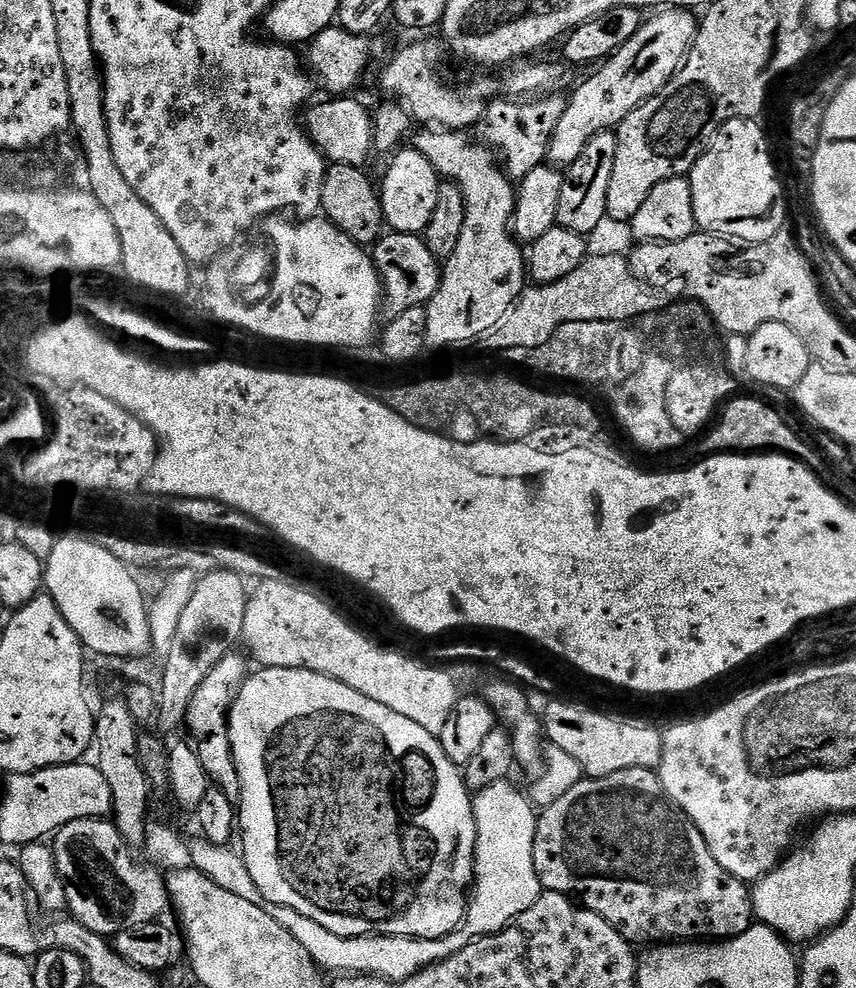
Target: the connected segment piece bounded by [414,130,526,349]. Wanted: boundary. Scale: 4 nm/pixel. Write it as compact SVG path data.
M420 131L422 132L414 140L414 147L435 166L445 181L457 184L466 202L466 223L462 226L462 238L458 238L458 250L454 250L452 257L443 265L438 290L426 305L427 347L448 348L451 344L479 341L491 328L498 326L502 314L510 310L512 303L526 287L526 252L511 228L512 218L516 213L518 188L507 171L501 165L500 168L496 165L497 153L475 139L472 141L467 131Z

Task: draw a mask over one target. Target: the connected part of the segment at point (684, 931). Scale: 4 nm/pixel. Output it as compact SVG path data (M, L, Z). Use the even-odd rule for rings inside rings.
M631 768L630 770L618 770L601 780L585 778L577 782L558 802L554 802L548 808L539 813L536 821L536 833L534 834L534 870L540 879L540 887L546 892L560 892L567 897L575 897L583 907L588 908L594 914L606 918L633 946L659 946L669 942L715 942L718 940L732 940L738 934L745 932L754 923L752 911L752 894L749 885L743 880L734 878L722 866L718 866L718 858L710 854L706 846L706 838L694 826L691 818L681 812L672 799L666 794L659 775L651 768Z

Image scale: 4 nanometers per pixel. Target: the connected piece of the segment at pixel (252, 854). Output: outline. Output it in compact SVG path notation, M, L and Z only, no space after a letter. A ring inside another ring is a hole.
M260 668L253 671L244 683L232 707L232 713L228 716L228 733L232 742L232 757L236 763L238 785L240 784L238 828L242 836L244 832L242 855L250 870L250 878L254 878L254 886L258 886L258 890L262 890L267 903L290 906L290 910L298 910L298 914L318 922L318 926L326 926L326 930L339 936L409 936L410 938L437 940L443 936L449 936L463 925L464 917L468 915L468 902L476 878L476 819L472 809L474 796L469 792L468 785L464 783L461 769L452 764L450 758L446 758L446 750L442 750L437 737L422 730L422 726L418 726L418 722L410 722L410 718L402 718L402 714L394 714L394 710L390 710L390 706L382 706L382 702L374 702L374 698L366 698L366 694L358 694L358 690L350 690L350 686L346 686L334 678L311 672L305 668Z

